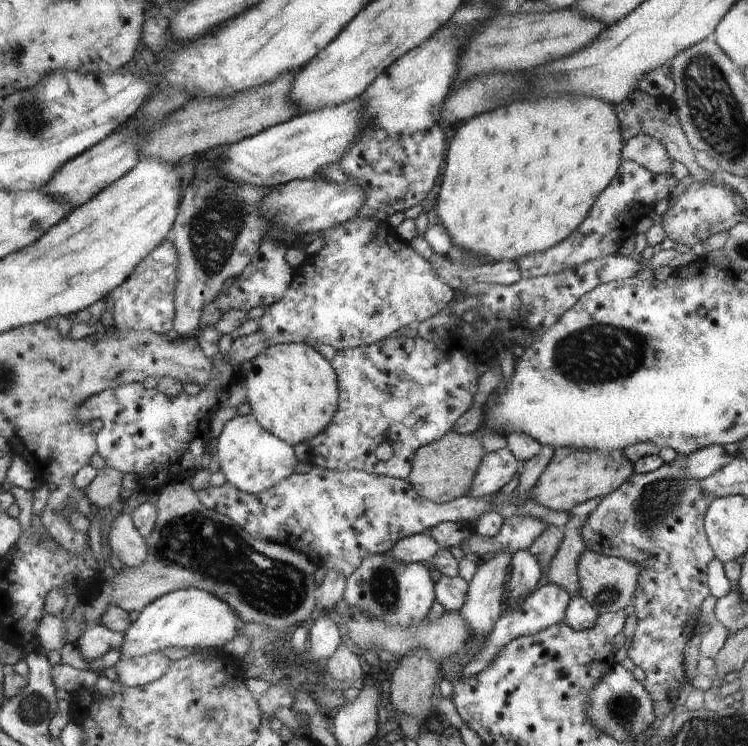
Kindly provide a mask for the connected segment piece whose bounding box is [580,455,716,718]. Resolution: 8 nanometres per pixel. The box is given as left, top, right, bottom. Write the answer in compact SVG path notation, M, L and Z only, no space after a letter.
M684 455L672 463L664 463L652 472L634 473L626 483L610 495L600 499L594 512L586 518L580 528L580 536L586 549L609 557L620 557L632 561L640 568L638 590L633 600L637 626L627 654L636 666L646 673L644 684L654 699L656 718L664 718L679 704L678 686L684 680L682 670L682 648L698 630L700 604L710 596L707 568L715 559L714 549L706 532L706 514L716 496L704 492L700 480L688 478L684 474Z

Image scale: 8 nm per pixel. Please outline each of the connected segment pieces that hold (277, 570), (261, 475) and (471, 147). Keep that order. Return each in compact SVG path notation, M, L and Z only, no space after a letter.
M173 480L172 484L162 488L159 499L155 500L157 516L152 534L147 540L147 560L144 560L138 568L124 566L116 570L115 576L105 580L102 590L88 604L81 604L80 600L77 600L71 614L64 620L65 644L77 645L83 634L82 626L98 624L104 612L108 610L108 606L117 606L127 613L134 610L138 612L169 592L187 588L211 592L233 608L239 619L260 624L262 628L274 628L274 630L288 628L291 632L298 625L309 624L308 618L314 612L314 598L316 598L314 563L310 562L303 552L298 552L286 544L258 540L247 529L237 525L231 517L208 510L196 496L194 487L195 484L189 481Z
M251 414L237 415L226 421L214 448L218 451L219 469L224 473L225 479L248 494L258 494L282 484L294 474L296 468L296 456L292 446L268 432Z
M574 94L548 96L548 98L520 98L457 124L453 127L452 135L452 142L448 144L447 163L444 166L440 194L438 194L435 208L437 221L448 232L448 236L456 248L460 246L472 254L484 257L488 263L502 262L502 260L516 263L516 260L522 259L527 254L546 252L566 240L586 220L602 190L618 174L620 152L623 152L620 123L614 106L598 99L588 98L588 96L574 96Z

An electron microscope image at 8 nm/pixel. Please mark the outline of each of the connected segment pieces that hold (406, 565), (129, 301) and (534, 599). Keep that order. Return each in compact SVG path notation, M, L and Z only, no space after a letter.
M390 552L364 559L360 568L345 577L343 601L360 610L368 618L384 620L388 626L403 629L418 626L426 619L434 598L434 580L430 572L417 562L400 562Z
M166 239L146 259L140 260L130 276L112 291L115 328L132 331L152 331L162 335L175 327L175 293L179 282L176 268L179 256L172 241Z
M549 581L547 584L538 587L530 596L527 596L518 608L508 610L504 607L502 616L498 618L494 630L487 636L482 648L478 650L476 656L468 664L463 666L462 679L466 680L466 678L482 672L484 668L488 668L496 660L499 651L515 638L540 632L546 626L552 626L552 624L564 621L566 607L570 599L570 594L564 588L560 588L557 584Z

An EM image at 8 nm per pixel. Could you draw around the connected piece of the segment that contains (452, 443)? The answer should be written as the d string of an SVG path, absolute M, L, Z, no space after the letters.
M448 431L442 439L420 447L415 453L414 466L407 480L416 488L421 497L432 502L445 502L470 495L475 475L482 466L484 446L477 433L461 435Z

